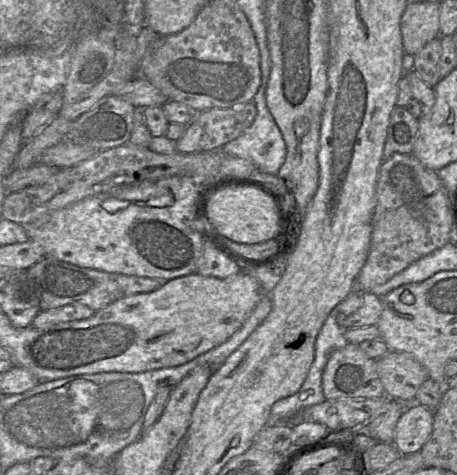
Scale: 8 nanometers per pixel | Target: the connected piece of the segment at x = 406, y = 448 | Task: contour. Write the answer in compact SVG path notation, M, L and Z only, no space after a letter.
M417 403L405 405L393 444L401 455L419 452L432 434L434 412Z

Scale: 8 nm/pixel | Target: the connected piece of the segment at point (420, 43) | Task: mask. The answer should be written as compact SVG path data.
M440 1L409 2L400 21L403 48L415 55L428 42L440 37Z

